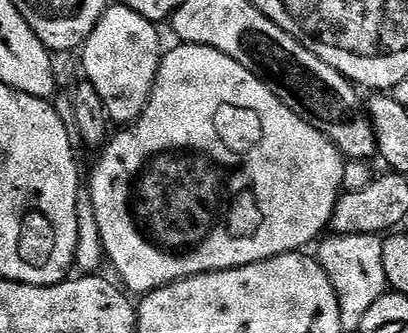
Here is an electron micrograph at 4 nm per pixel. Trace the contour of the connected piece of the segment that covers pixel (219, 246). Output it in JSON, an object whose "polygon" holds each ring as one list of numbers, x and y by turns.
{"polygon":[[178,44,175,47,171,54,169,51,163,57,150,102,144,108,144,112,129,128,119,129,122,131,118,135,115,133,101,147,102,155,99,156,88,183,92,208,96,214,96,225,100,228,105,261,109,265,110,262,114,265,115,272,122,277,121,285,131,295,138,294,137,296,145,296,158,286,166,286,188,276,231,270,256,264,260,260,268,260,272,256,305,251,306,245,310,241,313,243,323,233,322,228,324,230,329,225,334,205,338,203,338,196,342,190,344,161,338,149,319,130,312,128,312,124,308,124,287,108,263,82,256,80,256,76,248,72,248,68,236,64,236,60,224,56,224,52,207,46]]}

